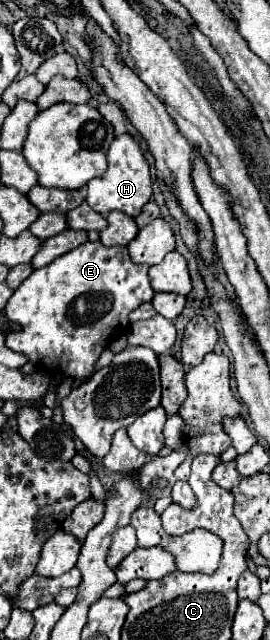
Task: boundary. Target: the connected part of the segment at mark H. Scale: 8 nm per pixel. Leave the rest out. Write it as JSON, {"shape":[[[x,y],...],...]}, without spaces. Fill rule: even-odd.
{"shape":[[[130,134],[114,138],[112,146],[108,148],[108,170],[100,178],[88,182],[88,196],[86,196],[88,204],[102,216],[110,214],[112,210],[120,210],[128,216],[138,216],[142,206],[150,200],[150,196],[152,196],[150,166],[148,160],[144,158],[140,144]]]}

